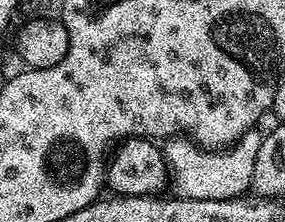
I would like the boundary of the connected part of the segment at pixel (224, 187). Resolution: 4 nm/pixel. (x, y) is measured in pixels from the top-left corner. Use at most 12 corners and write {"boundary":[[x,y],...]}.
{"boundary":[[262,132],[228,149],[164,140],[186,199],[223,201],[252,188]]}

